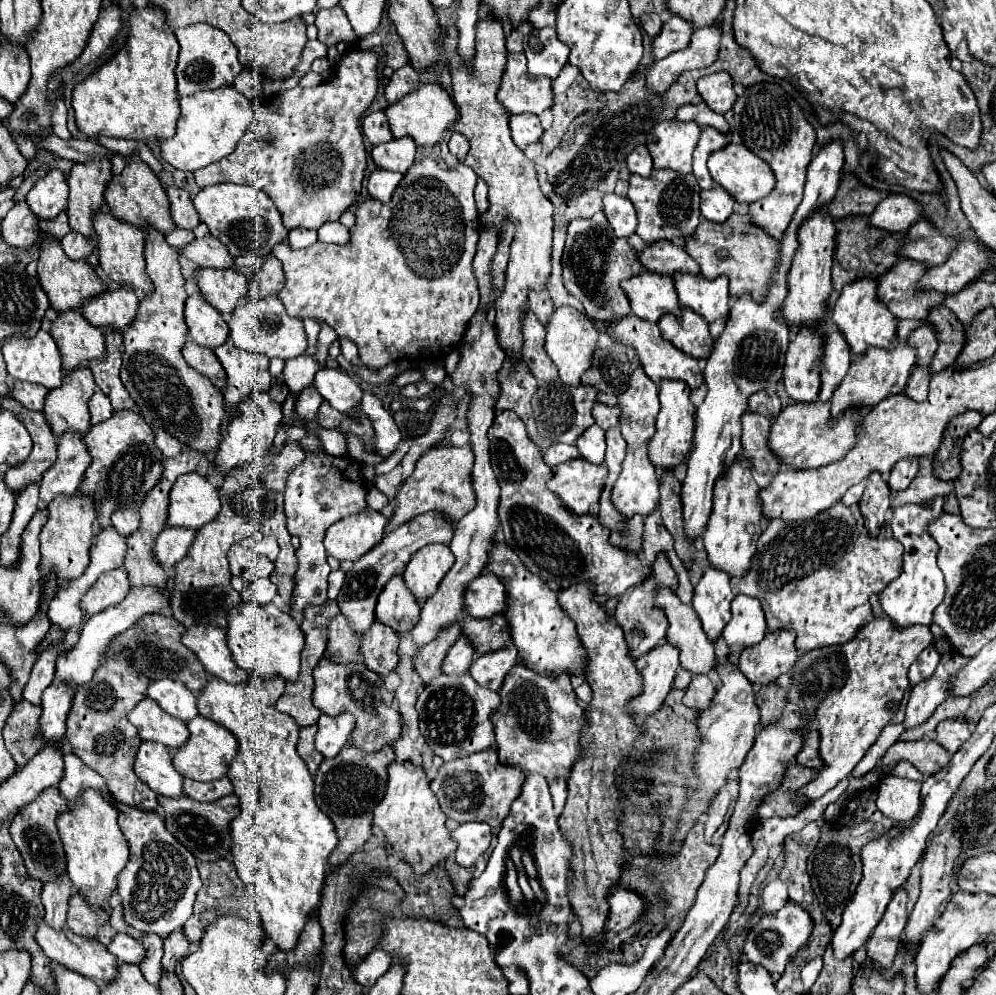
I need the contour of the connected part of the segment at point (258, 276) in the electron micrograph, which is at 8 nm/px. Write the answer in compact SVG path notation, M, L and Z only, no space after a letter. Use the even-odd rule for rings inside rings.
M267 255L265 263L261 265L261 269L255 273L251 281L257 285L259 299L279 293L279 289L283 287L283 271L281 271L279 259L275 255Z

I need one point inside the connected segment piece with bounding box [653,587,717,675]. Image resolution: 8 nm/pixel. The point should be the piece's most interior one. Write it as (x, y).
(696, 653)

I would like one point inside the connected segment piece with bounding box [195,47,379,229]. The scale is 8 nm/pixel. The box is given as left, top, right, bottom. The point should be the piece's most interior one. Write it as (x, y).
(313, 170)

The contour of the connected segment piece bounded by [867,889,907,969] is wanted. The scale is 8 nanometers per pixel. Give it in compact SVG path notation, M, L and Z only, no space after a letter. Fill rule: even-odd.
M899 889L879 925L873 929L873 935L867 941L867 957L879 963L883 969L891 969L897 949L901 945L901 933L907 925L907 893Z

